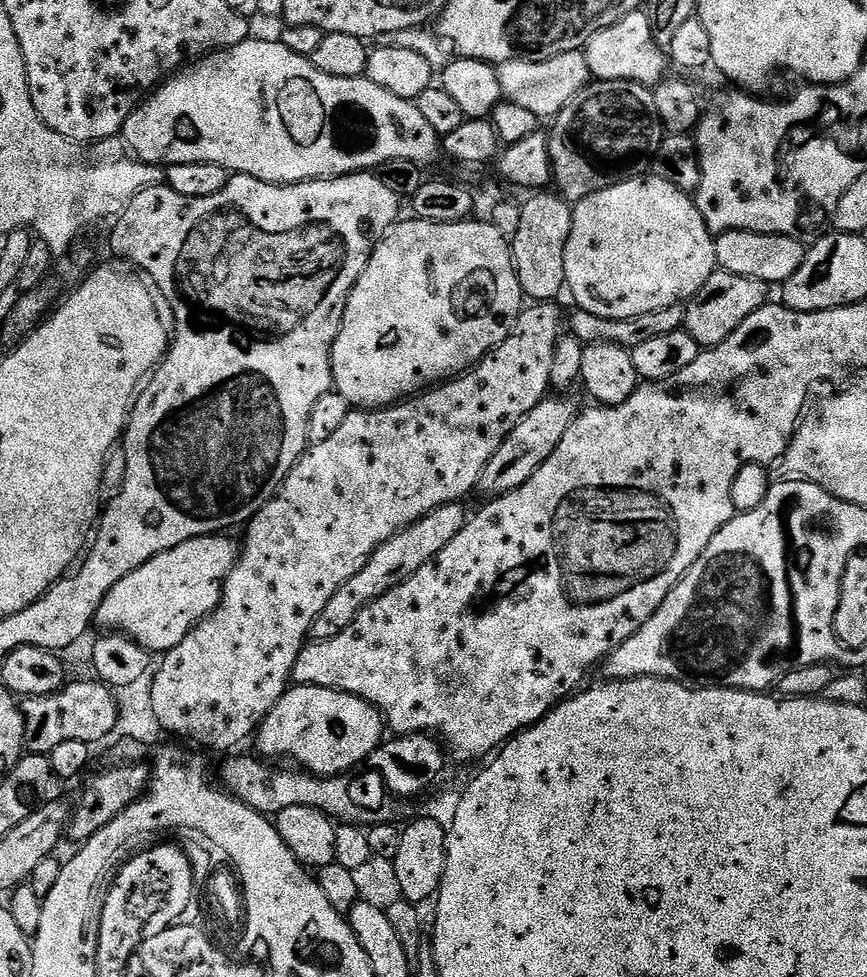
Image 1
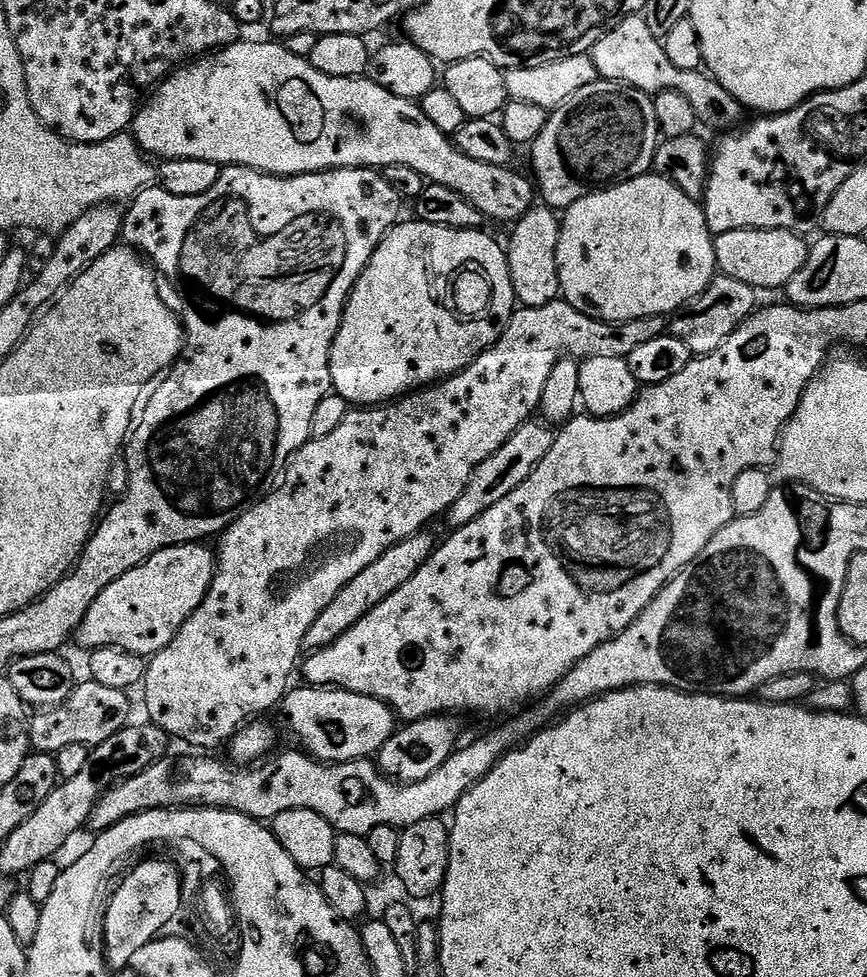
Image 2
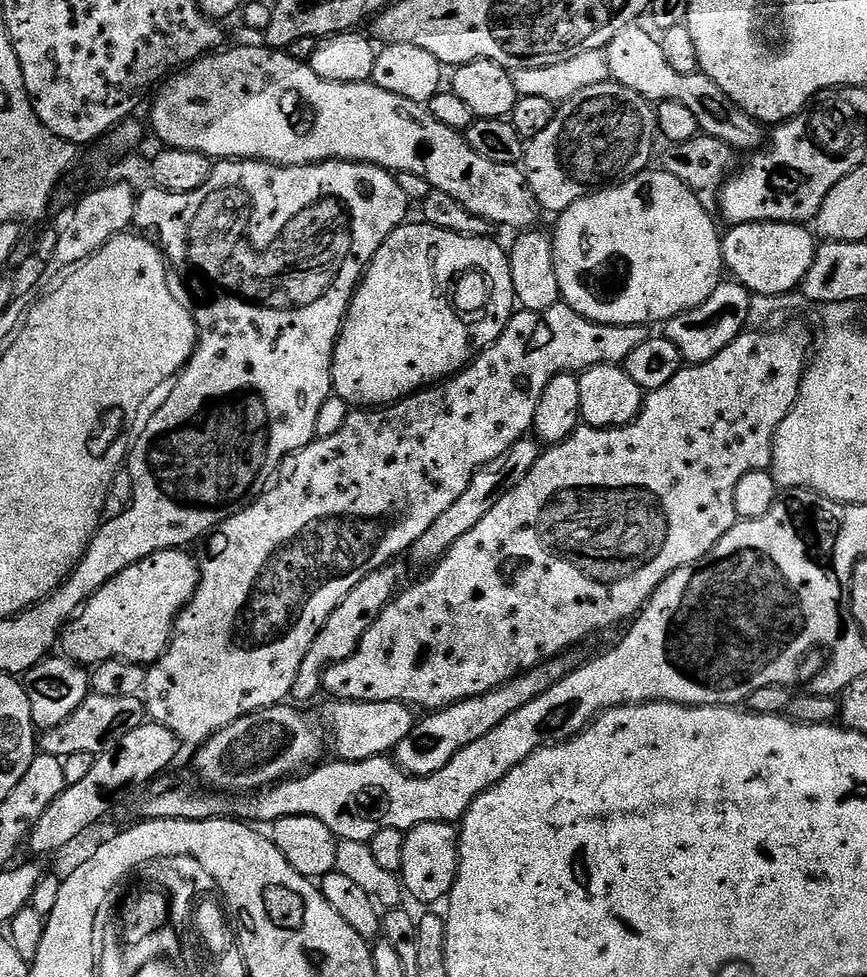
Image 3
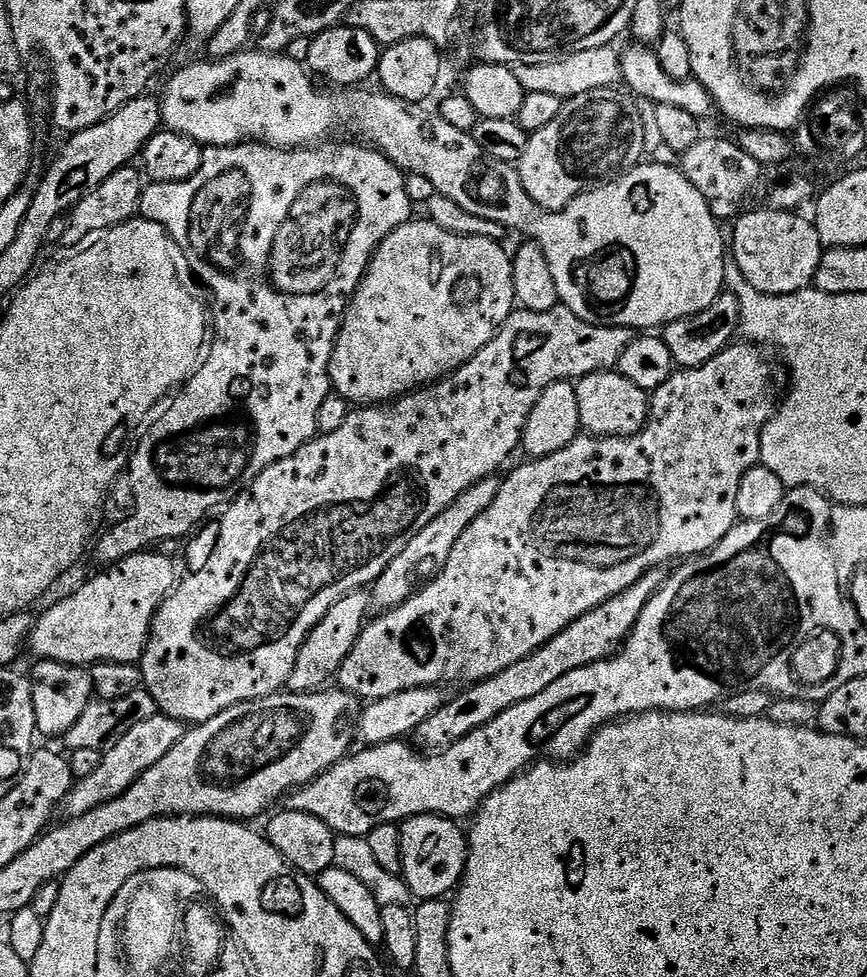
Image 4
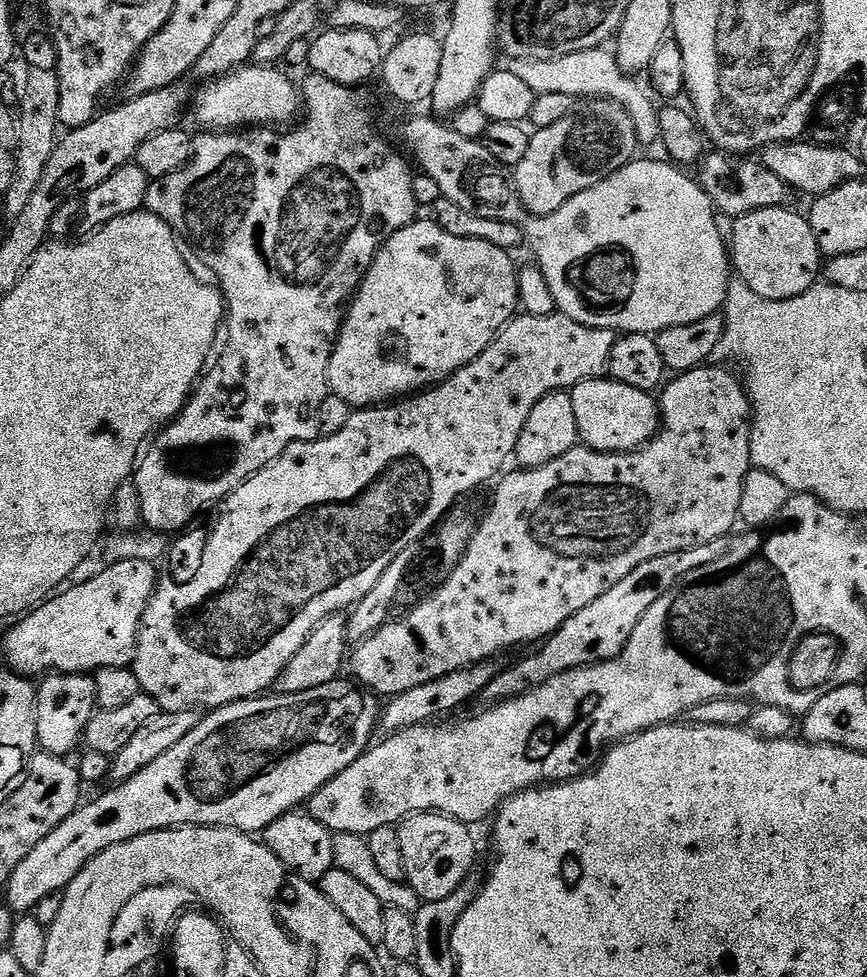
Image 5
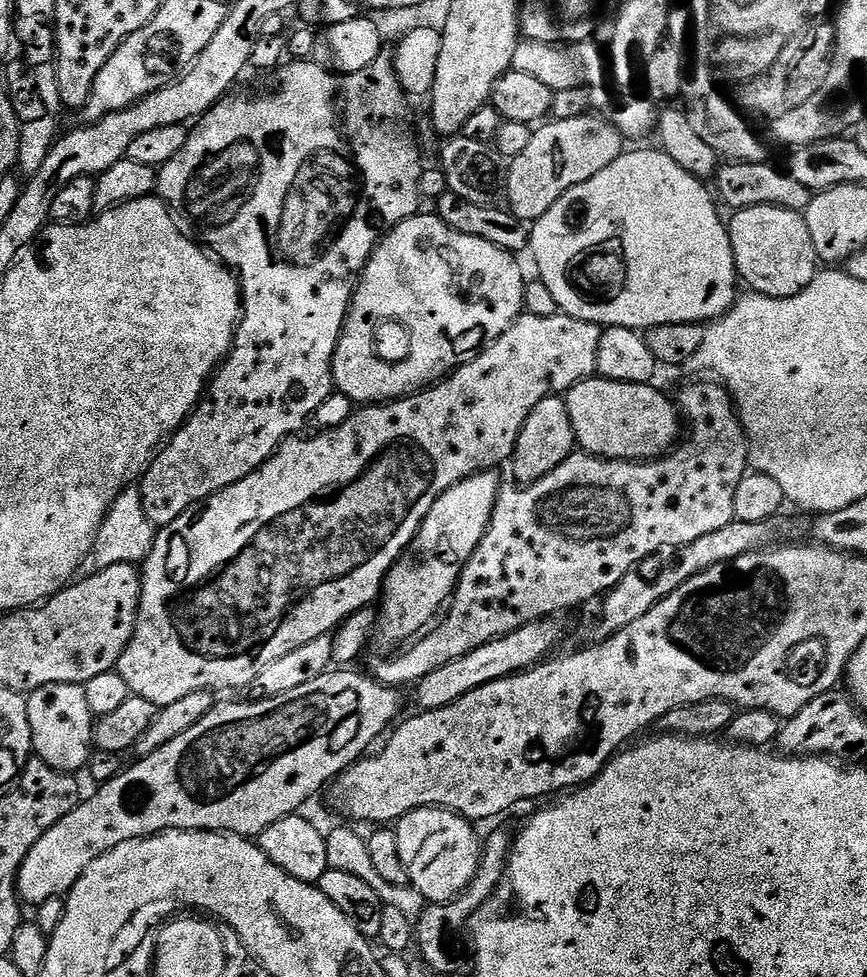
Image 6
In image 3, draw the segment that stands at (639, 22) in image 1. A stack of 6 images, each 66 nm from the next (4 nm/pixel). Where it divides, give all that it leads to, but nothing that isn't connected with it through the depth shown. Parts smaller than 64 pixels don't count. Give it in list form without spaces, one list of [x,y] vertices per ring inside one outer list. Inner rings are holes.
[[[639,23],[627,24],[608,43],[606,55],[611,79],[642,94],[649,102],[682,102],[682,106],[688,107],[694,113],[694,118],[698,118],[703,135],[718,138],[718,142],[726,142],[737,153],[751,154],[765,147],[765,125],[748,116],[746,110],[742,110],[720,89],[718,82],[703,72],[697,70],[690,74],[678,74],[678,70],[666,62],[666,54],[662,54],[659,39],[640,27]]]

